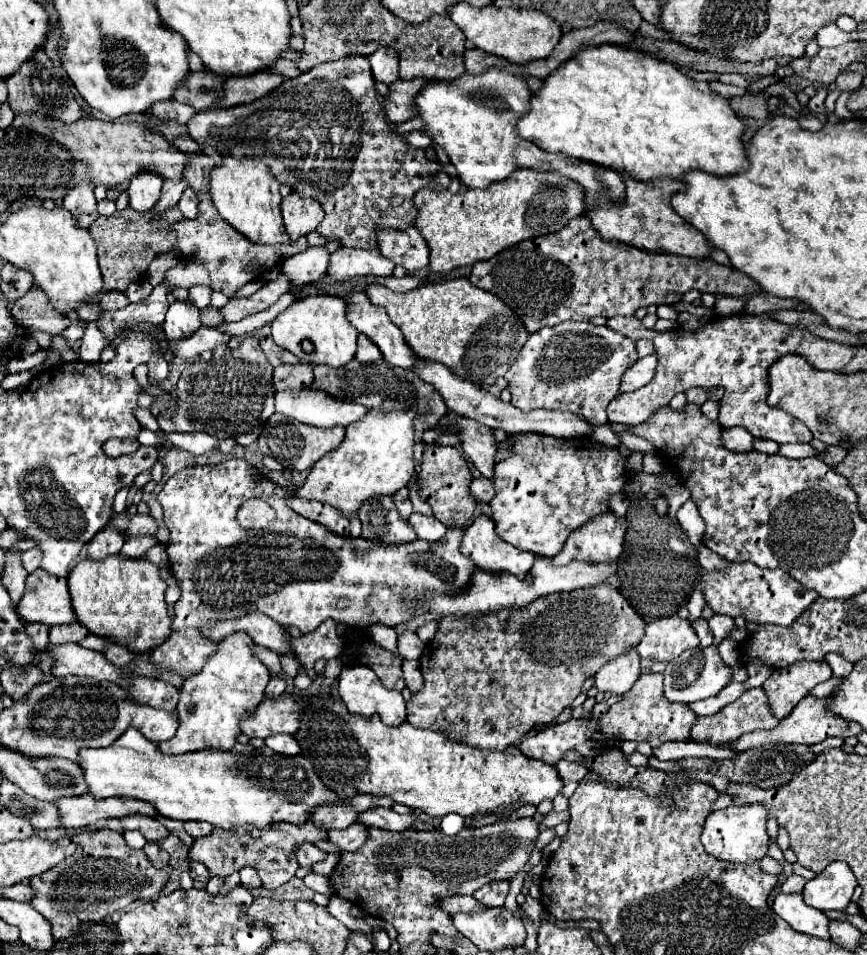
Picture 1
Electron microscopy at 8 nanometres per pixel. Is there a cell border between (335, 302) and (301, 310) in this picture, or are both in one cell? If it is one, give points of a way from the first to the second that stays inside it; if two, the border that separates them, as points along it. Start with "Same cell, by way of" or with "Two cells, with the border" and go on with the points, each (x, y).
Same cell, by way of (326, 319), (305, 315)

